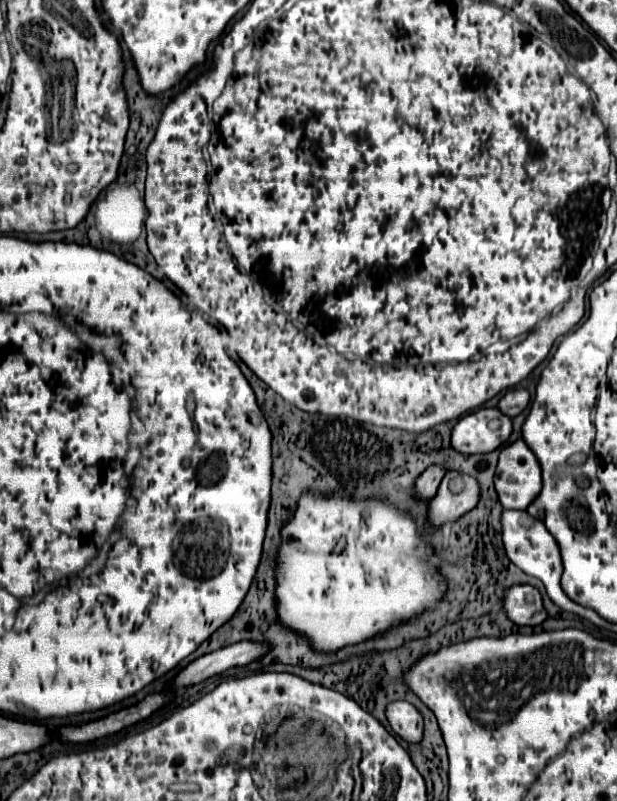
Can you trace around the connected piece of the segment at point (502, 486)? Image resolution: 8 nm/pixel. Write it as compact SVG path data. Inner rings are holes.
M522 439L500 451L494 487L504 509L526 509L540 493L540 463Z

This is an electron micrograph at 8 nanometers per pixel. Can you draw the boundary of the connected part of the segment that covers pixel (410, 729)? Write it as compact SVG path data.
M394 701L386 707L386 719L392 727L392 731L402 737L408 743L418 743L422 739L422 715L416 711L416 707L408 701Z

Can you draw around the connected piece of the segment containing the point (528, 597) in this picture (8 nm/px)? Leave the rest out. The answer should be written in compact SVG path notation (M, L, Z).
M514 585L506 591L504 611L510 621L516 625L540 625L548 615L542 605L542 597L538 589L532 585Z

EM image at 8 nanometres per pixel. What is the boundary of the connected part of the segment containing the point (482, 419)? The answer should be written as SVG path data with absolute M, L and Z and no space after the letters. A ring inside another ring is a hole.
M496 407L464 415L452 429L450 445L464 455L490 453L500 447L512 431L512 421Z

